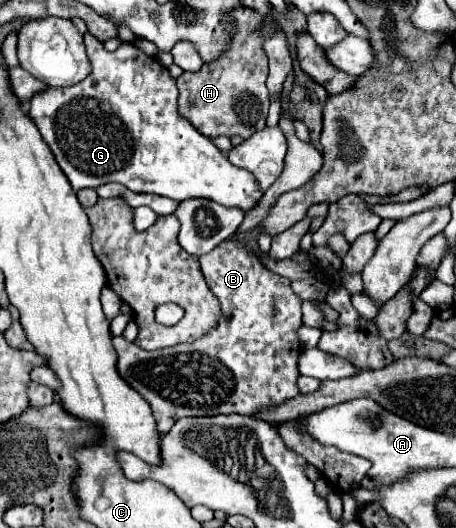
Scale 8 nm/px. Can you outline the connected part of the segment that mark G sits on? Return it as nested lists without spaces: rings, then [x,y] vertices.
[[[89,32],[83,34],[87,56],[91,62],[91,74],[75,86],[45,88],[29,100],[29,114],[33,116],[43,140],[51,148],[63,174],[69,178],[73,190],[97,188],[107,182],[119,182],[133,192],[149,192],[177,202],[187,198],[209,198],[223,206],[237,206],[251,210],[263,196],[253,176],[247,170],[231,166],[227,156],[199,130],[195,130],[179,112],[179,90],[175,78],[155,56],[147,56],[131,42],[123,42],[115,52],[103,48]]]

